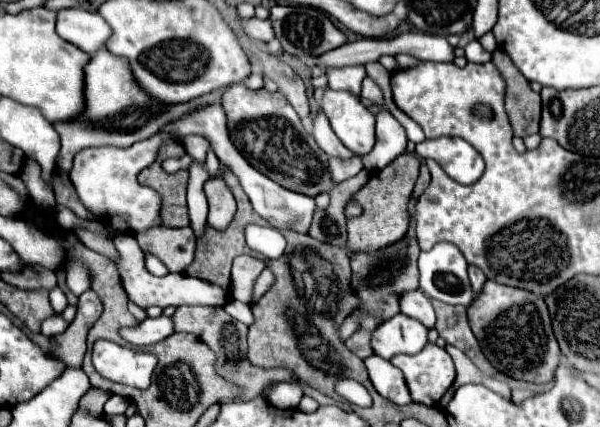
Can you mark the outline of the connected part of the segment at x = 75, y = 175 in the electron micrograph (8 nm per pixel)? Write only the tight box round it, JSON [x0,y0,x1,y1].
[70,134,170,230]

